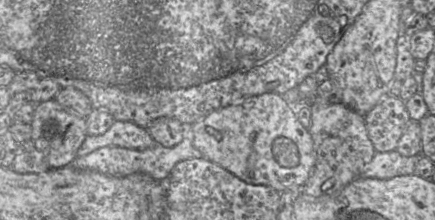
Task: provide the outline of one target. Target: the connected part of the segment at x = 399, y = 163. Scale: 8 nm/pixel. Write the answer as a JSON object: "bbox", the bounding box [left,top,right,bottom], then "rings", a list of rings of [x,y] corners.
{"bbox":[359,150,419,179],"rings":[[[397,150],[376,152],[359,177],[388,179],[398,175],[413,174],[419,156],[403,156]]]}

